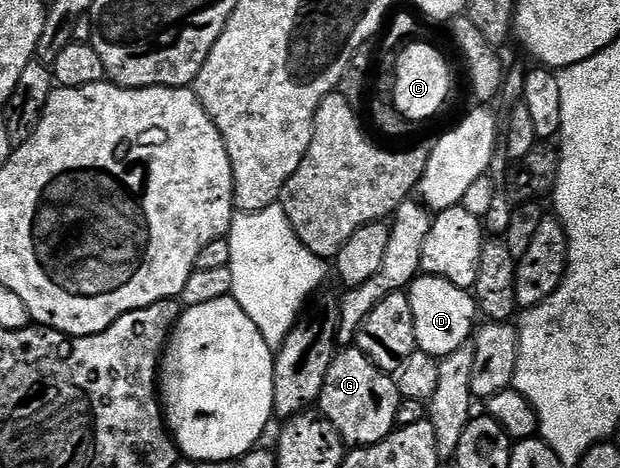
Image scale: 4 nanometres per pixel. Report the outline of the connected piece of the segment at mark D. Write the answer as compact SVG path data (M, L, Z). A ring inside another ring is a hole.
M418 275L409 284L407 292L415 323L415 339L420 352L440 359L451 355L451 351L466 344L474 336L479 312L474 294L470 290L455 287L455 283L447 283L447 279L442 277Z

